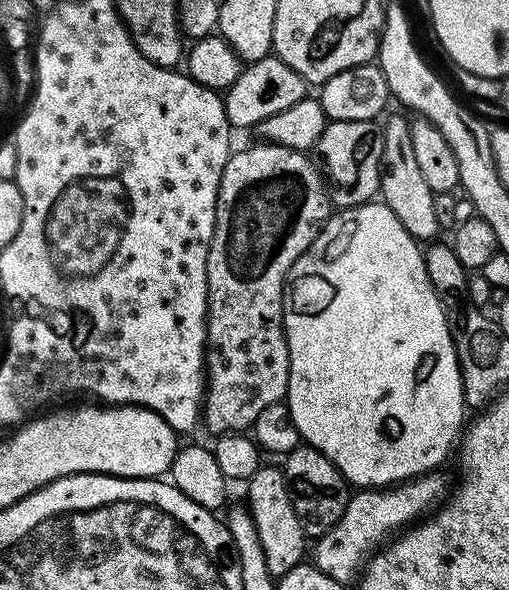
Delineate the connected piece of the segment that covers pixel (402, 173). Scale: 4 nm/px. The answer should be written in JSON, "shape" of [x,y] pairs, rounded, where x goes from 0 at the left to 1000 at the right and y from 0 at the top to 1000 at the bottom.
{"shape":[[[772,200],[752,214],[752,271],[754,283],[749,290],[749,319],[745,324],[747,341],[754,342],[776,366],[784,366],[784,380],[800,386],[800,393],[821,407],[851,407],[861,402],[866,390],[866,369],[859,364],[859,342],[851,322],[839,319],[839,305],[831,305],[831,292],[823,286],[823,278],[815,273],[815,251],[807,244],[807,217],[804,215],[806,202]]]}

